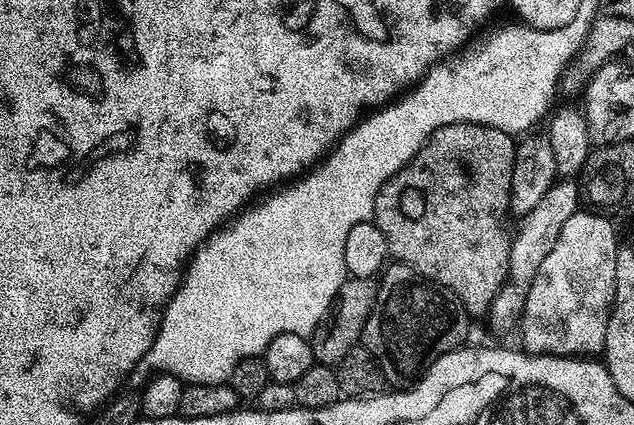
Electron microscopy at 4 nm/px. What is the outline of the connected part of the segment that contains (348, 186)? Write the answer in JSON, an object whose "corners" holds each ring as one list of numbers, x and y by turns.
{"corners":[[518,28,519,30,503,30,500,34,495,34,491,39,488,40,484,46,479,46,476,48,472,54,464,53,462,56,464,58,456,57,454,60,444,60,434,66,431,67,430,70,427,71,426,74,423,75,422,78,419,79,418,82,415,83,414,86,411,87,410,90,406,91,402,96,394,99,390,104,376,109,374,112,368,113,366,117,362,120,355,123,354,126,351,127,350,130,347,131,346,134,343,135,342,138,339,139,338,142,335,143,333,149,312,169,310,172,304,173,302,177,298,180,292,181,289,185,286,185,283,189,280,189,278,192,280,194,272,193,270,197,271,199,268,202,263,202,260,206,252,205,250,209,246,212,240,213,238,217,234,219,226,228,220,228,215,231,214,234,211,235,210,238,207,239,206,242,203,243,202,246,199,247,198,250,195,251,193,257,186,263,185,273,182,275,181,281,175,291,174,294,171,295,169,301,163,307,163,317,159,319,157,323,157,329,155,331,155,339,153,340,153,344,149,348,149,352,145,357,143,357,142,365,144,367,148,366,149,369,155,370,151,372,162,372,164,374,172,374,174,378,182,380,184,383,190,384,196,382,197,384,217,384,218,382,227,382,231,377,231,373,233,372,233,368,237,368,237,364,241,360,245,360,246,358,254,358,256,356,262,355,263,351,266,350,267,345,273,341,279,334,301,334,304,336,310,336,312,332,319,327,319,323,323,321,324,318,327,317,330,309,335,304,335,297,337,296,337,292,341,288,341,284,347,281,349,275,347,269,345,268,345,240,349,237,349,232,353,228,353,224,361,224,362,222,372,221,374,212,375,212,375,201,377,200,377,192,379,191,388,180,391,179,392,175,396,173,396,171,400,170,410,158,413,157,414,154,417,153,421,147,427,142,427,137,431,133,433,133,437,128,441,128,442,126,448,126,449,124,453,124,454,122,480,122,483,126,492,126,493,128,497,128,501,132,505,132,506,134,512,136,522,135,524,132,522,130,527,130,531,125,534,124,535,121,538,120,539,117,543,114,543,109,547,106,547,101,551,98,551,92,555,92,557,88,557,83,559,81,559,76,561,73,561,61,559,62,559,41,562,40,563,36,565,36,563,30,549,30,546,31,545,38,547,38,547,55,542,58,539,55,539,38,541,38,540,31,532,30,530,28]]}

